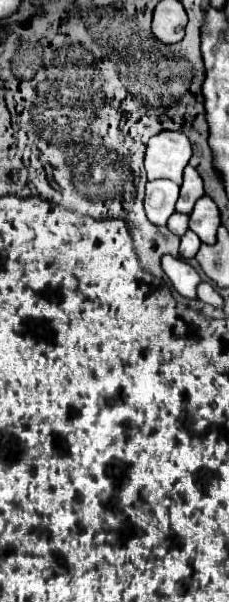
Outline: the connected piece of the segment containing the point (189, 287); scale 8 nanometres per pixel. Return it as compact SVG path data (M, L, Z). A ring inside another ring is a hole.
M166 254L162 258L162 270L170 278L172 286L186 298L196 298L196 286L200 284L198 272L182 258L174 258Z

